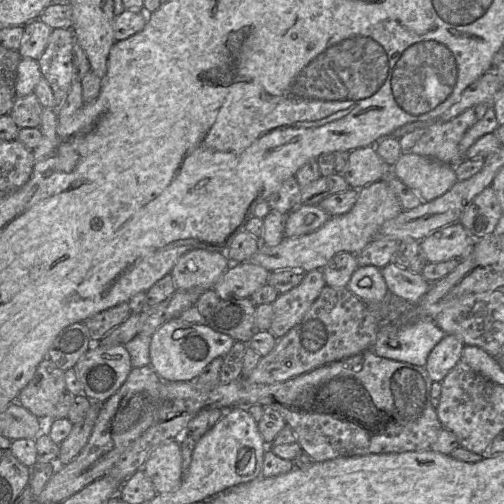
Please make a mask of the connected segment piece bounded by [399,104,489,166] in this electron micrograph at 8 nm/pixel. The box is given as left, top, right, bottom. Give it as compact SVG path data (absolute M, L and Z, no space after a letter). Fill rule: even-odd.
M475 105L457 117L413 130L399 138L402 154L417 154L456 166L463 160L459 143L464 134L483 118L489 105Z

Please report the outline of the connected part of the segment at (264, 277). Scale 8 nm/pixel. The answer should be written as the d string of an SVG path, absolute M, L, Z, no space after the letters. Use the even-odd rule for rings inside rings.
M251 262L232 263L213 286L221 299L249 298L267 284L270 272Z

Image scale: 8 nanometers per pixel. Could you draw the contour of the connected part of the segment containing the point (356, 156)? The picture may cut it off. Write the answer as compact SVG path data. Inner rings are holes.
M366 146L350 151L347 166L340 175L350 188L360 189L385 179L391 169L392 167L378 155L374 146Z

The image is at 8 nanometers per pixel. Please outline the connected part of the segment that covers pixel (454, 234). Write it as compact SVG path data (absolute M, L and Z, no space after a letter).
M458 221L434 231L420 242L428 263L462 259L471 249L474 238Z

